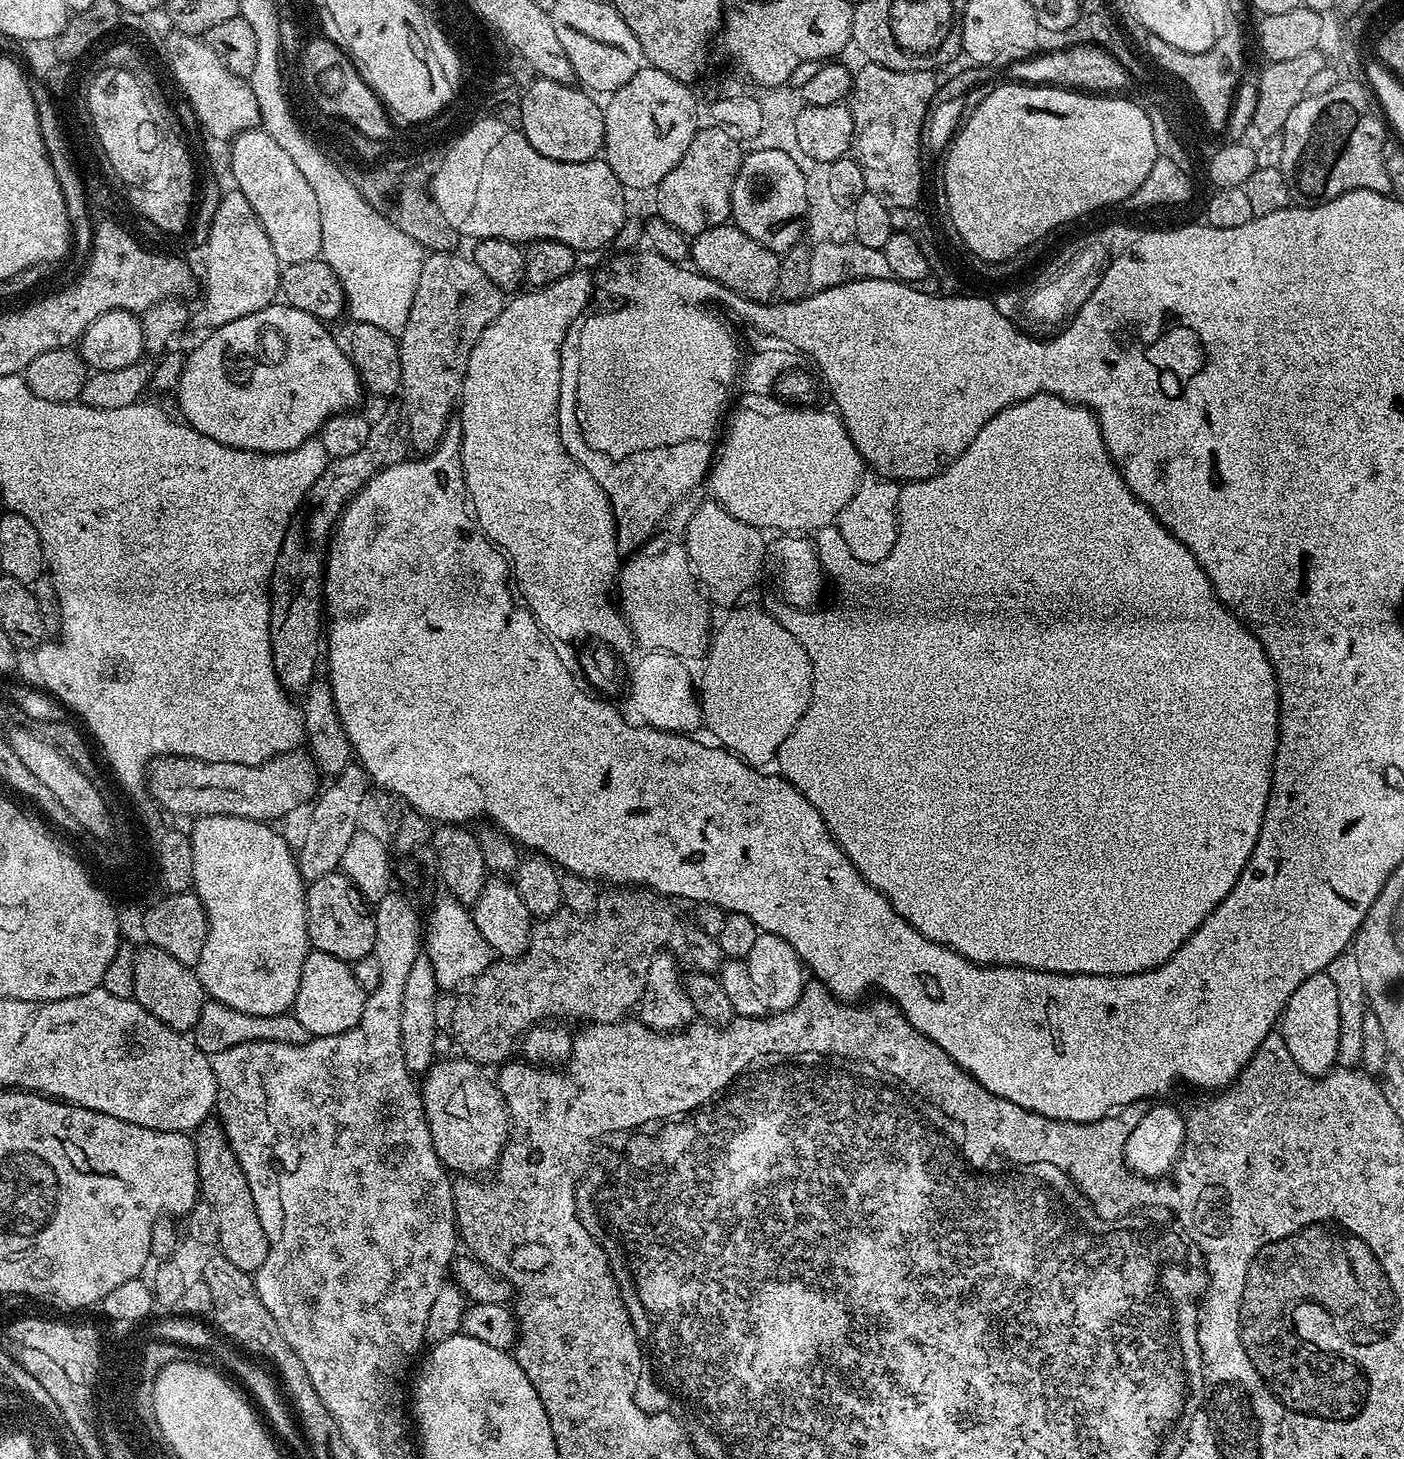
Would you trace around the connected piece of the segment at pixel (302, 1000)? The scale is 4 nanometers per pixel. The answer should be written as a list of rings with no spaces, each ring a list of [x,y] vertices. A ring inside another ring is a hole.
[[[315,950],[309,951],[306,962],[302,966],[302,978],[300,979],[294,1005],[294,1014],[298,1018],[298,1022],[302,1022],[302,1026],[306,1026],[309,1037],[333,1036],[353,1028],[362,1018],[365,999],[366,993],[358,981],[356,981],[349,961],[339,960],[330,954],[322,954]]]

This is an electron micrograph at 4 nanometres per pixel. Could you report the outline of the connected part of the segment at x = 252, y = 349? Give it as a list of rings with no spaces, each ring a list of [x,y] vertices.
[[[273,302],[267,308],[258,310],[254,314],[246,314],[246,318],[234,318],[234,322],[226,322],[221,328],[211,329],[208,337],[191,353],[187,353],[181,378],[174,389],[174,397],[180,403],[179,415],[194,430],[206,434],[206,438],[214,438],[214,442],[222,442],[222,446],[241,448],[247,452],[294,452],[307,440],[313,439],[320,428],[331,416],[351,413],[360,404],[360,399],[366,396],[366,389],[356,373],[356,367],[348,357],[347,351],[332,337],[332,332],[325,321],[306,314],[306,310],[298,310],[287,302]]]

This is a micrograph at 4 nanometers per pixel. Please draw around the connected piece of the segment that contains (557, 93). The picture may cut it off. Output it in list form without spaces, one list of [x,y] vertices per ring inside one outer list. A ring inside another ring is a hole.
[[[538,78],[523,89],[520,98],[522,118],[518,127],[530,146],[546,158],[571,164],[597,159],[604,147],[604,108],[591,98],[587,91],[572,84]]]

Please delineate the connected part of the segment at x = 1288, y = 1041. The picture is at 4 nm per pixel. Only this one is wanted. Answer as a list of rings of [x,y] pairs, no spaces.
[[[1327,971],[1306,978],[1290,994],[1284,1011],[1278,1021],[1278,1035],[1284,1040],[1286,1050],[1290,1050],[1290,1058],[1307,1076],[1322,1076],[1332,1071],[1338,1060],[1338,1044],[1340,1042],[1340,1011],[1338,1010],[1338,989]]]

